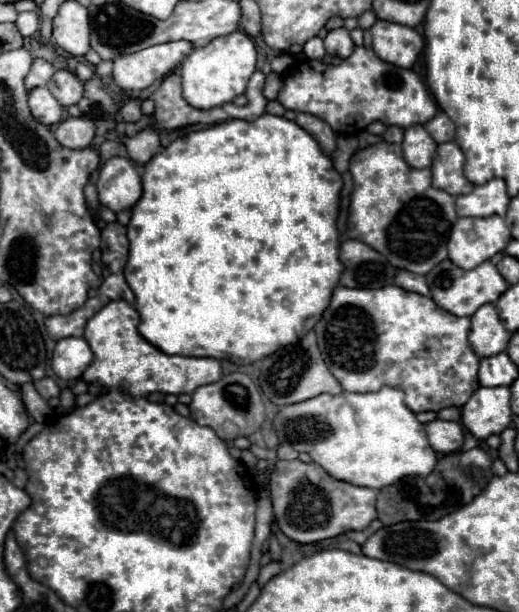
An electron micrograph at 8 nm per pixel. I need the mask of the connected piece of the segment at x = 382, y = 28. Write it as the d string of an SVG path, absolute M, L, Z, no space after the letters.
M377 21L371 27L373 51L383 61L391 61L403 69L413 67L417 55L423 49L423 37L413 29L391 21Z

